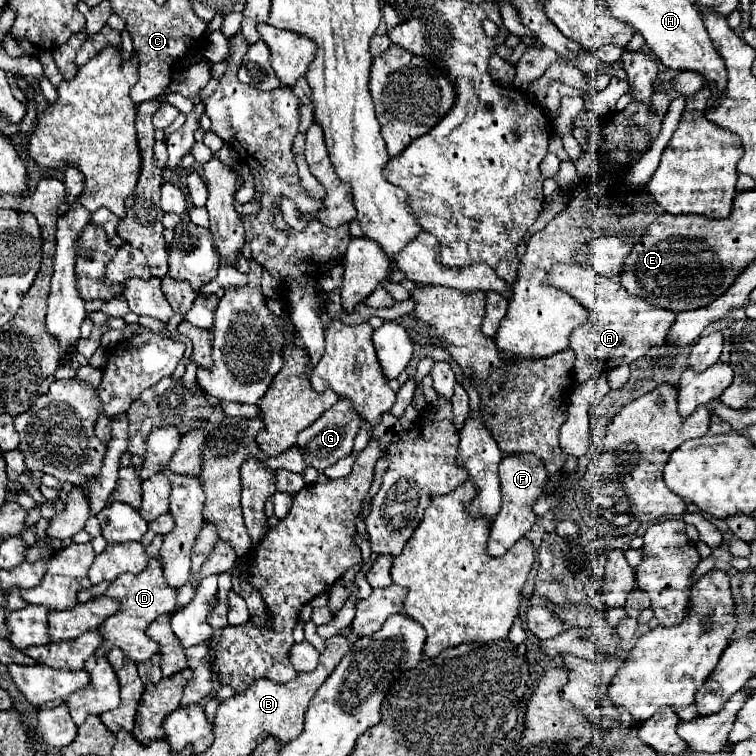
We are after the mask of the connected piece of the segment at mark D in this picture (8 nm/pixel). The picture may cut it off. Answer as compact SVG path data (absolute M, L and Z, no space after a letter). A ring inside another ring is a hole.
M151 558L147 568L141 574L123 574L123 576L119 576L115 582L111 582L105 596L115 598L117 602L121 602L121 610L117 614L109 616L97 628L99 634L103 636L103 644L95 654L105 656L113 646L117 646L135 664L141 664L141 662L149 660L153 654L157 654L159 646L145 636L145 630L157 616L161 616L165 612L171 612L175 608L175 596L177 596L177 590L173 590L173 588L169 590L169 586L165 584L159 560Z

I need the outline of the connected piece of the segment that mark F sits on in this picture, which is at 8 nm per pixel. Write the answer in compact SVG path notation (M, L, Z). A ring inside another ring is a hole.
M509 454L501 460L499 464L499 478L501 478L501 494L503 494L503 504L497 514L497 518L491 522L491 532L489 532L489 542L487 542L487 554L489 556L503 556L519 538L529 532L529 528L535 524L537 516L533 512L533 504L545 494L545 490L553 490L557 480L547 480L547 472L541 460L529 456L529 454Z

